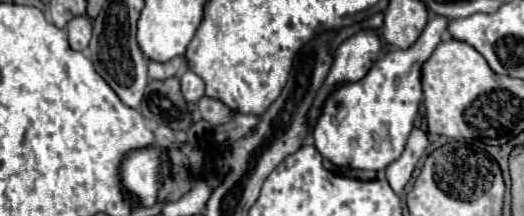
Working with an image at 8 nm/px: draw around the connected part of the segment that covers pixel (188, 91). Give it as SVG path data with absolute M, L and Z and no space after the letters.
M186 70L180 82L182 82L182 94L188 102L198 102L204 96L204 80L196 76L192 70Z

